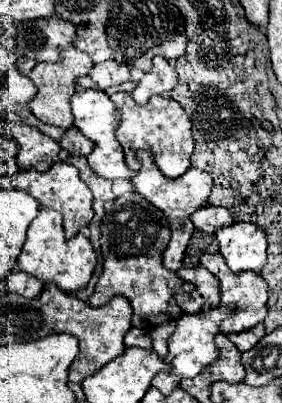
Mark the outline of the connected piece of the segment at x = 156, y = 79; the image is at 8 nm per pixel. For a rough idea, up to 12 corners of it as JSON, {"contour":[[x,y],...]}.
{"contour":[[156,57],[132,97],[146,105],[152,95],[170,93],[178,75],[164,57]]}

